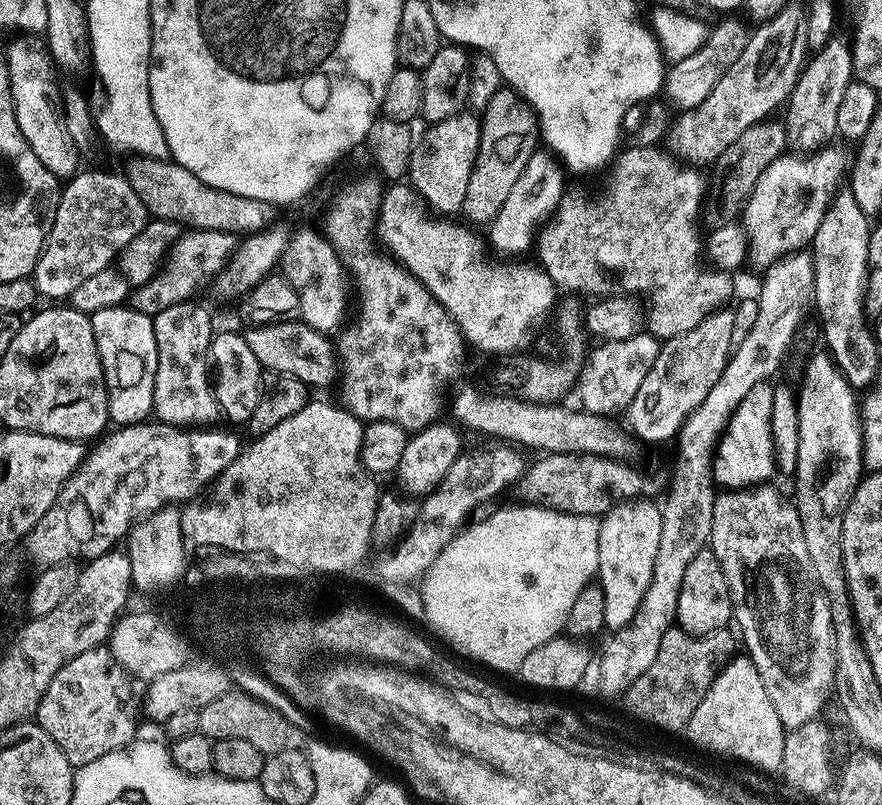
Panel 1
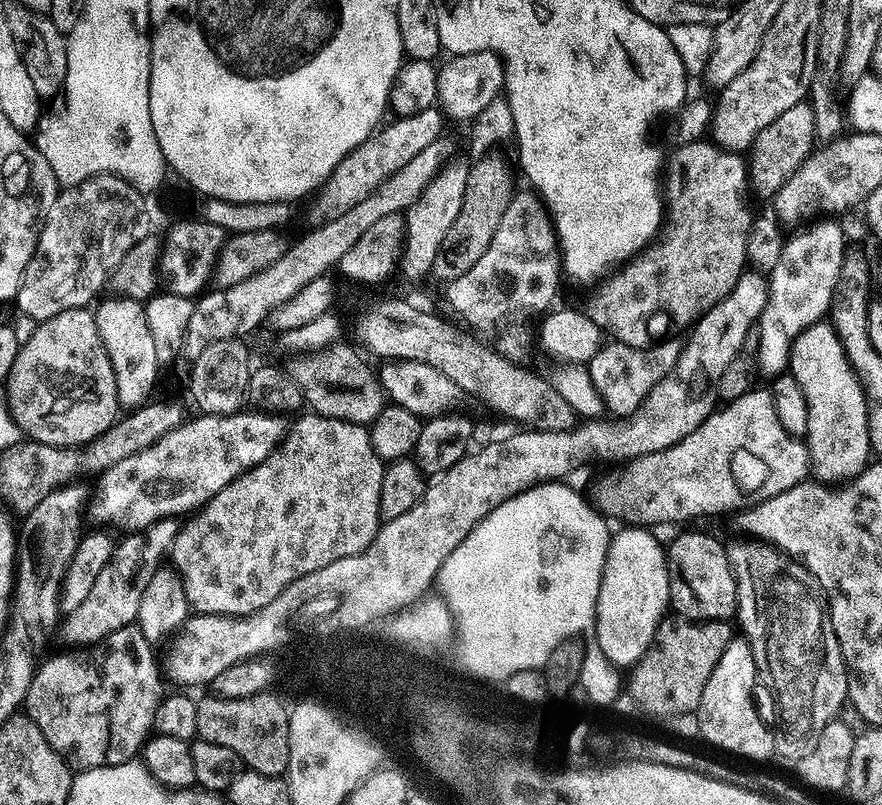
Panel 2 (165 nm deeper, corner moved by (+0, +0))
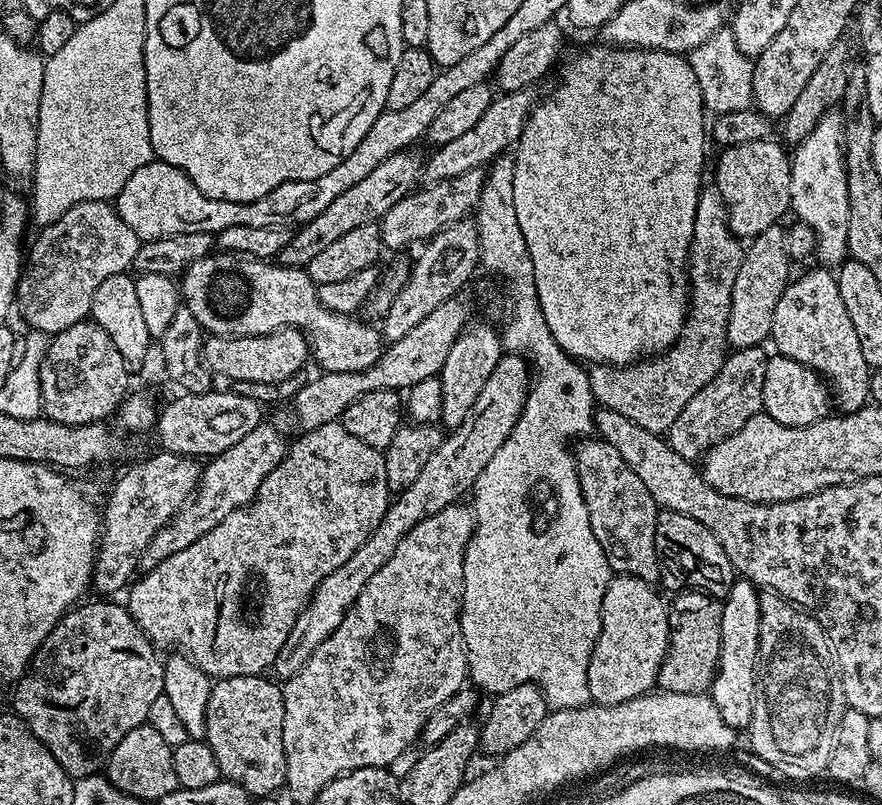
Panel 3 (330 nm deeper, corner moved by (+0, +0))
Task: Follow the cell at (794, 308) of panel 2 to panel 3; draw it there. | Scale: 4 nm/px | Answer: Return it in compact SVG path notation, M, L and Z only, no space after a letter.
M830 110L820 119L818 126L790 156L790 202L795 219L810 226L816 236L815 259L829 270L839 269L848 254L848 219L850 202L846 194L846 168L844 166L844 117Z

